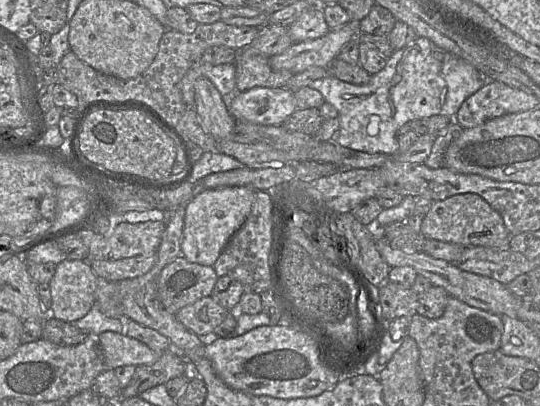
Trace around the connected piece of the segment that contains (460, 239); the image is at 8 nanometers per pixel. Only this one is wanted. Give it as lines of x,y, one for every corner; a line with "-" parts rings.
462,193
435,201
424,216
421,233
424,237
461,246
492,247
499,250
510,248
511,233
502,216
476,193

